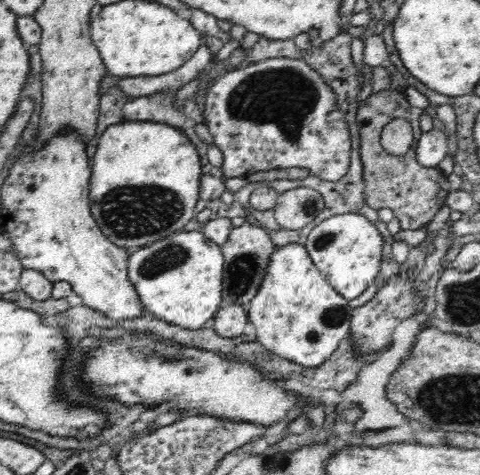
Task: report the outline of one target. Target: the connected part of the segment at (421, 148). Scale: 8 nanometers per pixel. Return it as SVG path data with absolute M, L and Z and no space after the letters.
M433 128L427 132L422 132L419 142L414 145L417 153L417 162L422 167L433 168L448 155L447 136L441 129Z

